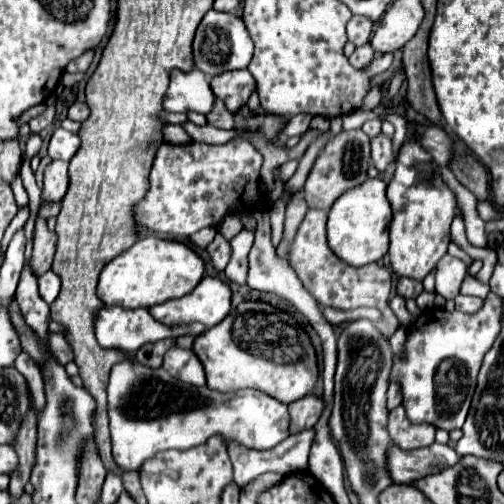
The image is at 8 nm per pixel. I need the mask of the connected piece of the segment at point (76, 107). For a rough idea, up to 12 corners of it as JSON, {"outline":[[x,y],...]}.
{"outline":[[74,102],[68,108],[68,118],[84,122],[88,106]]}

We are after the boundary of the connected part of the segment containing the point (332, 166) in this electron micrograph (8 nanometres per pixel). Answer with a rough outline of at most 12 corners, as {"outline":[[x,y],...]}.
{"outline":[[342,130],[318,154],[304,184],[308,208],[368,178],[370,138]]}

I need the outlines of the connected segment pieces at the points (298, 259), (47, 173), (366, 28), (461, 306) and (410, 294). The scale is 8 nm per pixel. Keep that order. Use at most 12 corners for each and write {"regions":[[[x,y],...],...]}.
{"regions":[[[308,210],[290,246],[304,288],[340,310],[388,310],[392,274],[350,266]],[[68,162],[44,170],[42,200],[60,202],[68,188]],[[352,16],[348,40],[362,46],[370,40],[374,22]],[[462,296],[454,298],[456,310],[466,314],[478,312],[482,298]],[[400,278],[396,294],[414,300],[422,294],[422,282]]]}

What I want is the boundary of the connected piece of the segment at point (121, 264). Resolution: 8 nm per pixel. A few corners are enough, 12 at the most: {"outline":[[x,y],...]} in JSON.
{"outline":[[146,236],[106,264],[106,306],[150,308],[190,294],[204,260]]}

